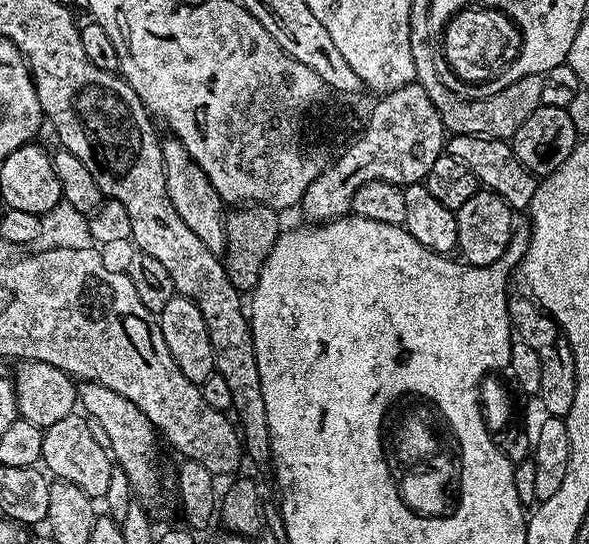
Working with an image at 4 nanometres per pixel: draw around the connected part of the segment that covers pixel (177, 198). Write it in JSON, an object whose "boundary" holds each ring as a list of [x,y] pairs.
{"boundary":[[[167,136],[162,139],[163,147],[163,171],[165,172],[165,188],[169,192],[169,200],[173,200],[173,208],[177,208],[177,216],[185,220],[185,224],[201,239],[201,244],[209,248],[209,252],[222,255],[225,248],[225,228],[223,220],[225,217],[225,203],[220,198],[217,188],[201,172],[201,168],[196,164],[185,144],[181,144],[178,138]]]}

